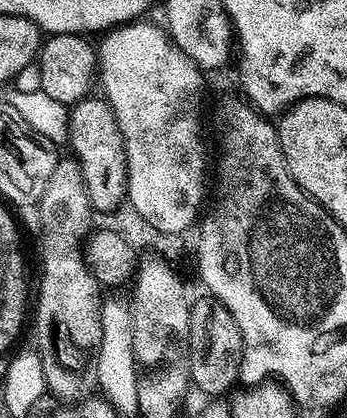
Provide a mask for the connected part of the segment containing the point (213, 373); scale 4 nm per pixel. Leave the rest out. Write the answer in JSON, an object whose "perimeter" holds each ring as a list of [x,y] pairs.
{"perimeter":[[[210,296],[192,301],[190,311],[188,347],[188,375],[189,382],[196,386],[208,397],[224,395],[238,377],[238,363],[241,364],[243,356],[243,341],[241,332],[234,317],[219,300]]]}

